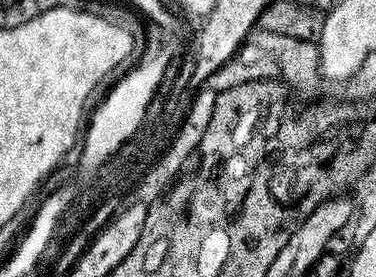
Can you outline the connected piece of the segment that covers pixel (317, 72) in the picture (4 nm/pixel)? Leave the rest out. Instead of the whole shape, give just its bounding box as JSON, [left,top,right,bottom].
[218,27,322,97]

